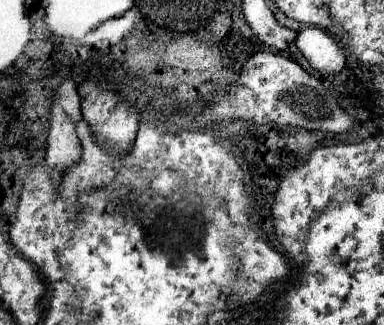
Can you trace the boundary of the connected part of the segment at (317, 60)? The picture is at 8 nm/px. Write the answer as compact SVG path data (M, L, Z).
M306 27L304 31L300 31L296 37L296 47L302 51L306 61L322 75L340 73L344 69L346 59L342 47L318 27Z

